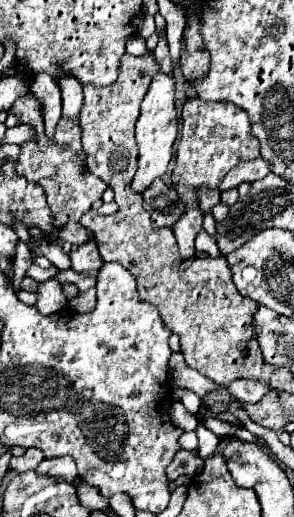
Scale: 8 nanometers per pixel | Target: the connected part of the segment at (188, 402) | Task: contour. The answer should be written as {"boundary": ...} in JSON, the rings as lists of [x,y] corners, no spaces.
{"boundary":[[[183,389],[181,402],[190,414],[194,416],[198,414],[201,401],[195,393],[188,389]]]}

